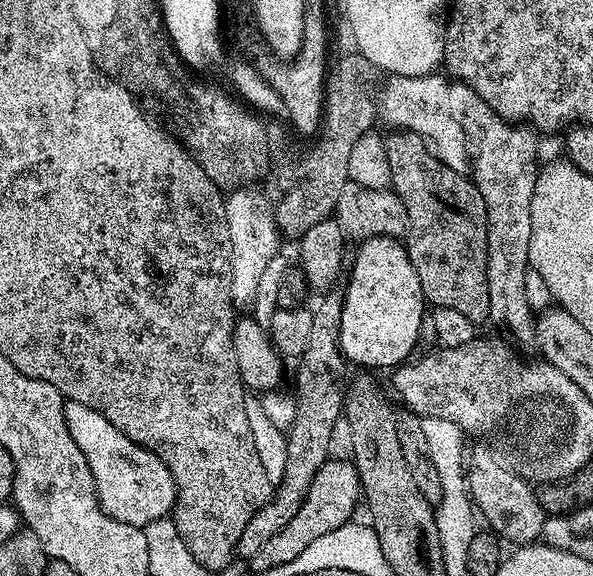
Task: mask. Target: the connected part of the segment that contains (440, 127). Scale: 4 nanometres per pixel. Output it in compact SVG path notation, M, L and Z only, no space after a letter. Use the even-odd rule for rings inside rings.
M440 74L427 76L389 75L383 81L382 91L378 96L378 112L391 127L396 130L413 132L424 139L433 154L450 170L467 173L470 168L470 149L468 139L462 130L462 122L454 118L450 107L449 81ZM444 79L444 80L443 80Z

